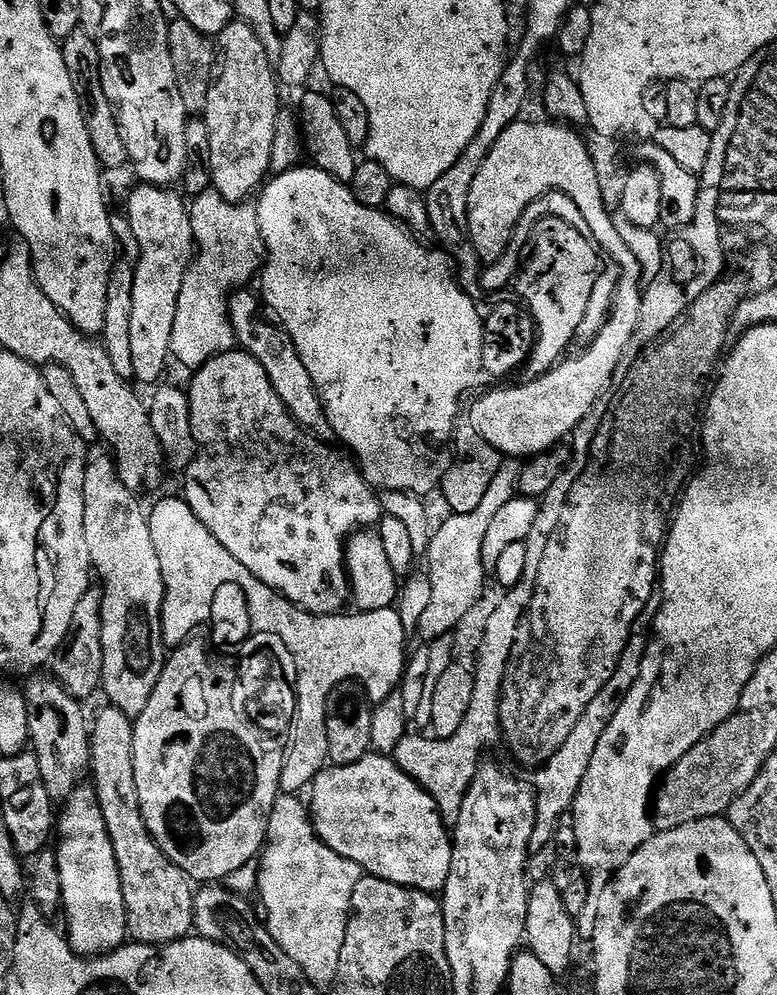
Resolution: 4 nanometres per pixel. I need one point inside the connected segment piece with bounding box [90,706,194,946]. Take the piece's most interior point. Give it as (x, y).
(157, 896)

